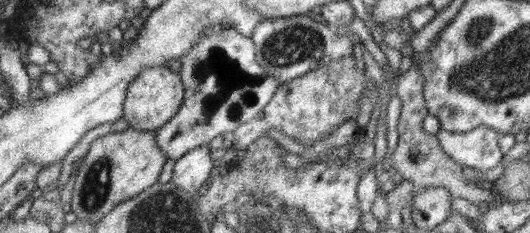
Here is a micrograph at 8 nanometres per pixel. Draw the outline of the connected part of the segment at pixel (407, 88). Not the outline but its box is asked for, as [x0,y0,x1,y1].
[385,65,501,208]

